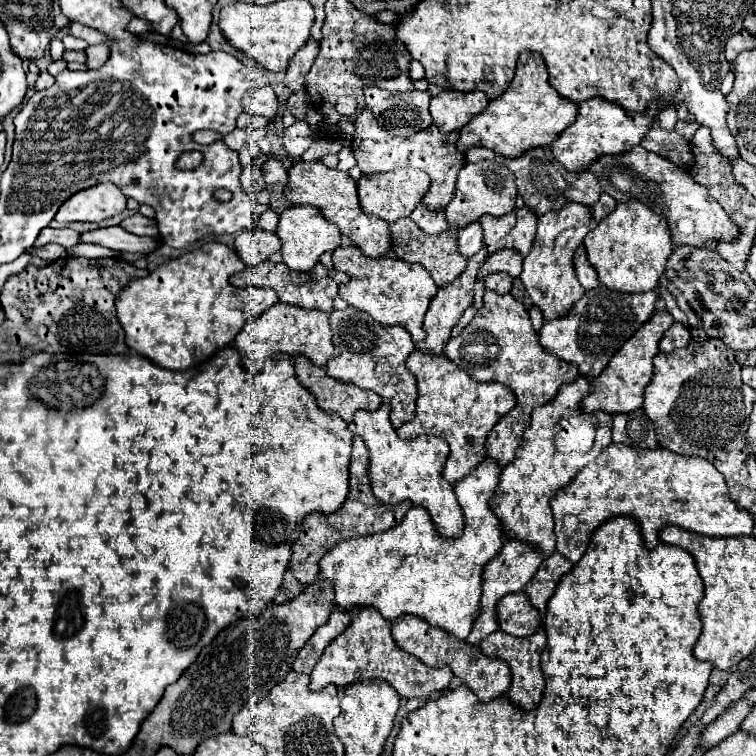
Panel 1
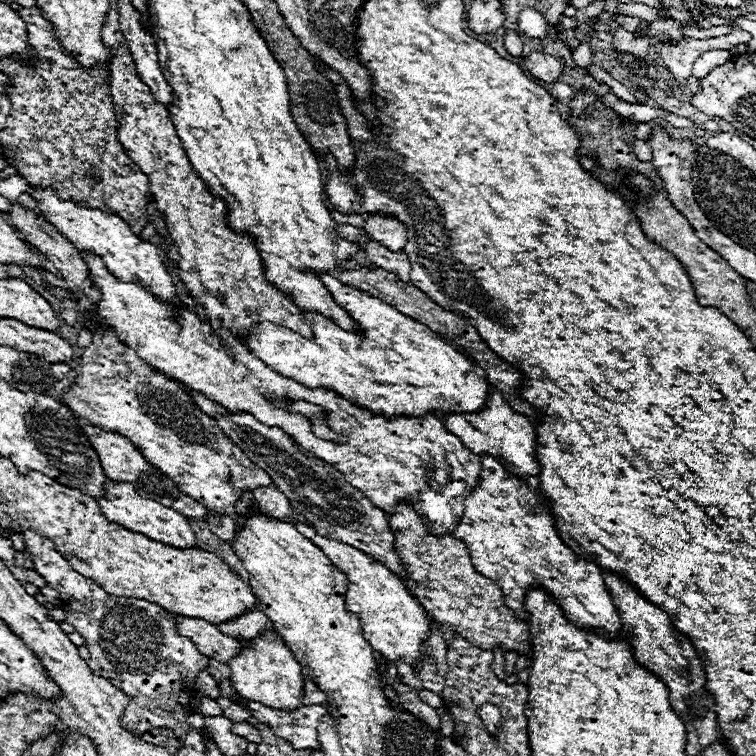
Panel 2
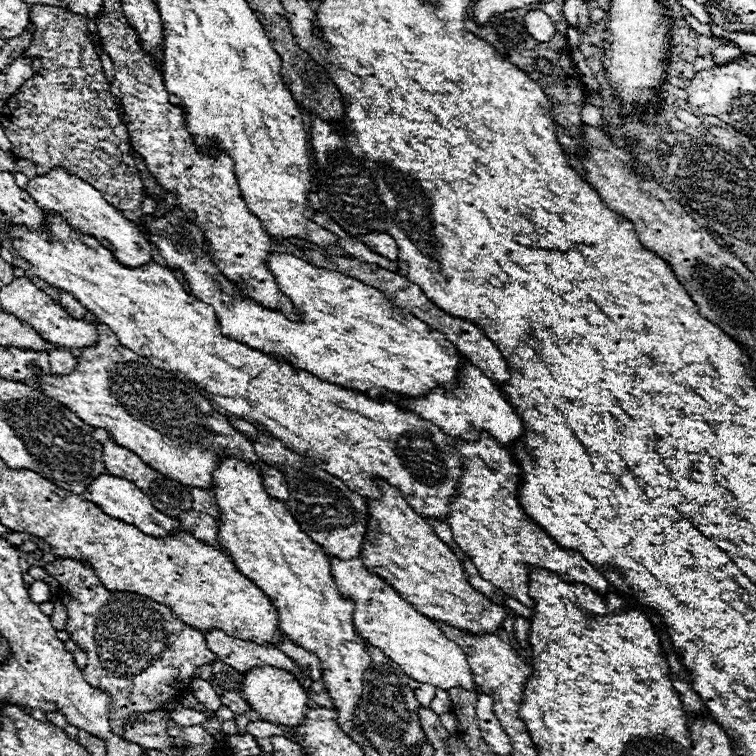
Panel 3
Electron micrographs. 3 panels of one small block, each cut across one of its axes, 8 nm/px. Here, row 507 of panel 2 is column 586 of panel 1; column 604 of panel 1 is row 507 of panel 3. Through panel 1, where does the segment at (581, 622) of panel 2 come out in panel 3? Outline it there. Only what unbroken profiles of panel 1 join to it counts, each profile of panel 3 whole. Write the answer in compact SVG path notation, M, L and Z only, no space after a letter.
M482 432L474 442L456 438L454 446L462 458L462 476L458 482L458 494L448 504L446 522L456 544L468 556L472 556L480 576L528 608L532 608L534 602L530 602L528 596L529 569L525 569L525 566L546 568L558 574L558 578L564 582L588 584L600 594L610 590L606 578L580 552L558 546L530 516L524 514L518 502L520 470L512 456L492 436Z

